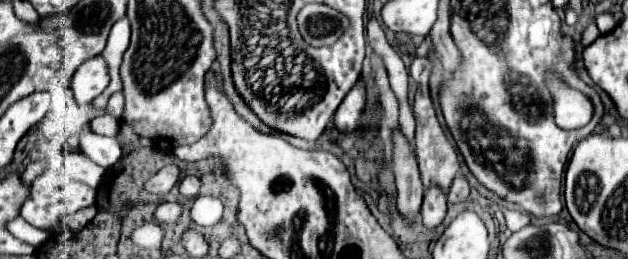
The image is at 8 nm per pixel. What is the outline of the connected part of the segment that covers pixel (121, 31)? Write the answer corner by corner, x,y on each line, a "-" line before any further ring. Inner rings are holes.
124,17
124,19
114,23
114,27
110,31
110,37
108,37
108,45
102,51
102,59
106,61
108,73
110,73
110,85
106,87
106,91
100,97
94,99
94,105
98,109
104,109
106,103
108,103
108,97
114,91
122,89
122,81
120,81
120,75
118,75
118,69
120,69
120,63
122,63
122,55
128,49
128,41
130,41
130,23

